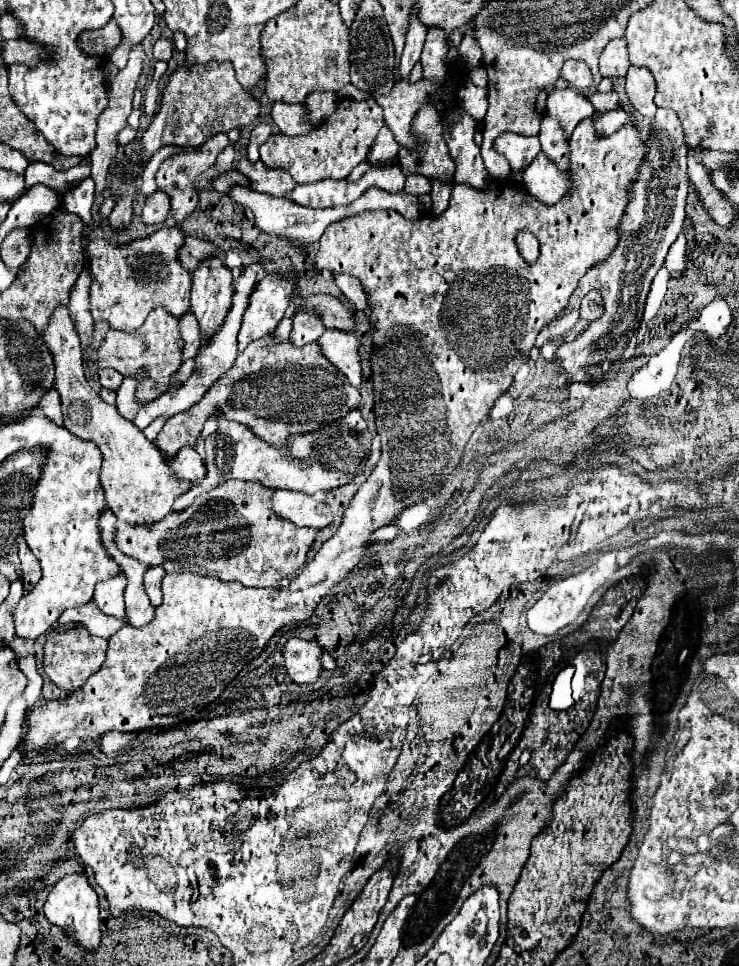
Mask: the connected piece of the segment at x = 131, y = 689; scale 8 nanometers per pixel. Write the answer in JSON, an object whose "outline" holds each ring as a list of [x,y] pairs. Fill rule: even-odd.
{"outline":[[[349,504],[345,510],[343,522],[339,530],[323,544],[323,548],[315,554],[313,560],[305,564],[305,568],[287,584],[279,588],[245,588],[235,582],[221,582],[209,576],[199,576],[191,572],[173,572],[163,578],[163,602],[155,612],[153,622],[147,628],[125,626],[117,634],[109,638],[107,658],[101,668],[91,674],[89,680],[79,690],[69,692],[59,700],[37,700],[35,706],[29,708],[29,728],[23,736],[23,754],[31,756],[53,742],[53,746],[63,744],[67,738],[99,738],[109,730],[119,732],[139,732],[153,728],[159,720],[167,720],[163,712],[167,712],[167,704],[175,706],[175,700],[187,700],[189,718],[195,716],[195,708],[199,704],[211,704],[219,698],[223,688],[241,672],[241,668],[253,660],[269,642],[269,638],[281,630],[283,626],[305,622],[315,610],[321,596],[325,596],[347,572],[351,572],[365,544],[373,538],[371,534],[391,524],[391,520],[383,520],[383,516],[375,516],[375,512],[367,512],[367,504]]]}

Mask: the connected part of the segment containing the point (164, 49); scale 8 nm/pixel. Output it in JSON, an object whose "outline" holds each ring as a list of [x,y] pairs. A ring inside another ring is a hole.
{"outline":[[[159,38],[153,46],[155,60],[165,60],[167,62],[171,58],[171,54],[173,54],[173,42],[167,40],[167,38]]]}

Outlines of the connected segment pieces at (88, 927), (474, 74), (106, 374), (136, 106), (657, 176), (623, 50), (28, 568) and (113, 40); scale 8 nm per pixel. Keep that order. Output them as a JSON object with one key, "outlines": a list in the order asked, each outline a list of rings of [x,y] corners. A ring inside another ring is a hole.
{"outlines":[[[[73,872],[57,880],[49,892],[49,898],[43,906],[43,912],[49,922],[65,928],[85,950],[95,950],[99,946],[101,938],[101,920],[99,920],[99,904],[97,904],[97,894],[89,886],[89,880],[83,872]]],[[[477,66],[477,68],[471,68],[469,70],[469,78],[475,86],[481,86],[485,88],[487,86],[487,74],[485,74],[485,68],[483,66]]],[[[105,368],[105,370],[98,371],[99,380],[101,380],[101,386],[105,388],[113,388],[117,390],[121,386],[121,380],[123,376],[119,376],[119,372],[115,372],[113,368]]],[[[137,90],[135,92],[135,98],[133,98],[133,112],[131,112],[131,116],[129,116],[127,122],[131,128],[139,128],[139,116],[141,116],[141,98],[143,98],[143,94]]],[[[657,108],[657,114],[655,114],[655,118],[651,122],[651,130],[649,130],[649,140],[651,140],[651,148],[647,150],[645,158],[641,160],[637,178],[629,188],[627,206],[625,206],[625,212],[623,212],[621,224],[619,224],[619,242],[613,248],[615,252],[611,252],[607,256],[607,260],[591,266],[585,272],[585,276],[595,276],[595,284],[599,284],[599,288],[595,288],[595,290],[599,290],[603,294],[603,302],[605,302],[603,316],[593,320],[573,342],[563,342],[557,350],[557,356],[563,360],[561,366],[567,372],[569,382],[597,384],[597,382],[611,380],[617,374],[617,370],[623,366],[623,362],[635,354],[637,328],[641,324],[649,284],[651,284],[653,276],[657,274],[657,270],[661,268],[669,246],[675,242],[675,238],[679,236],[679,232],[683,228],[685,196],[687,196],[687,188],[689,188],[687,158],[685,158],[687,144],[685,144],[685,136],[683,136],[683,128],[679,124],[679,118],[675,116],[673,110]]],[[[625,38],[611,40],[599,56],[599,72],[601,76],[625,76],[629,68],[627,42]]],[[[19,538],[19,560],[21,560],[21,570],[23,570],[23,586],[29,592],[41,578],[41,568],[37,558],[31,554],[27,544]]],[[[109,20],[109,24],[101,30],[85,30],[79,36],[77,44],[87,56],[107,58],[119,44],[119,40],[121,40],[121,30],[115,24],[115,20]]]]}

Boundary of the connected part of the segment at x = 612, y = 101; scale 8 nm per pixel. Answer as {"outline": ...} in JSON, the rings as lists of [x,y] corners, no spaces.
{"outline":[[[611,90],[611,92],[607,92],[607,94],[597,92],[597,94],[593,94],[593,96],[589,98],[589,102],[595,106],[595,110],[599,110],[599,112],[609,112],[609,110],[619,108],[619,94],[617,94],[615,90]]]}

